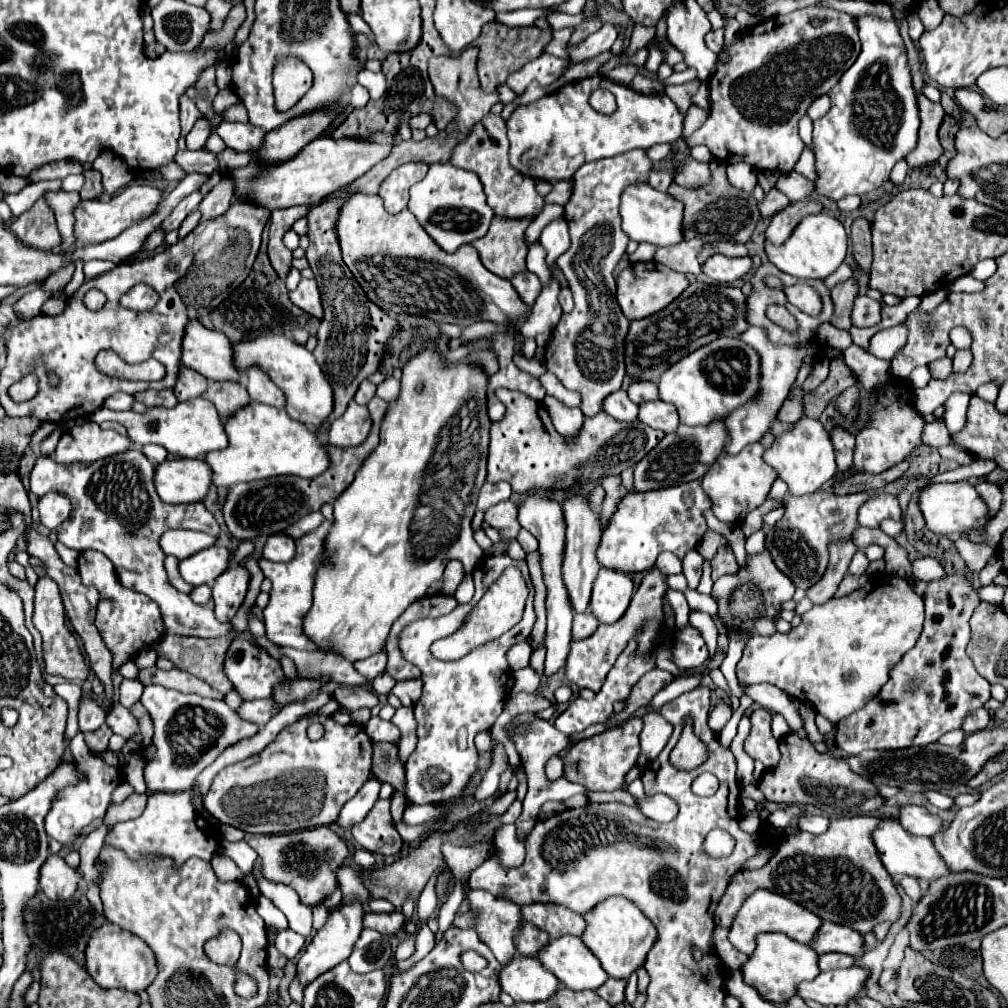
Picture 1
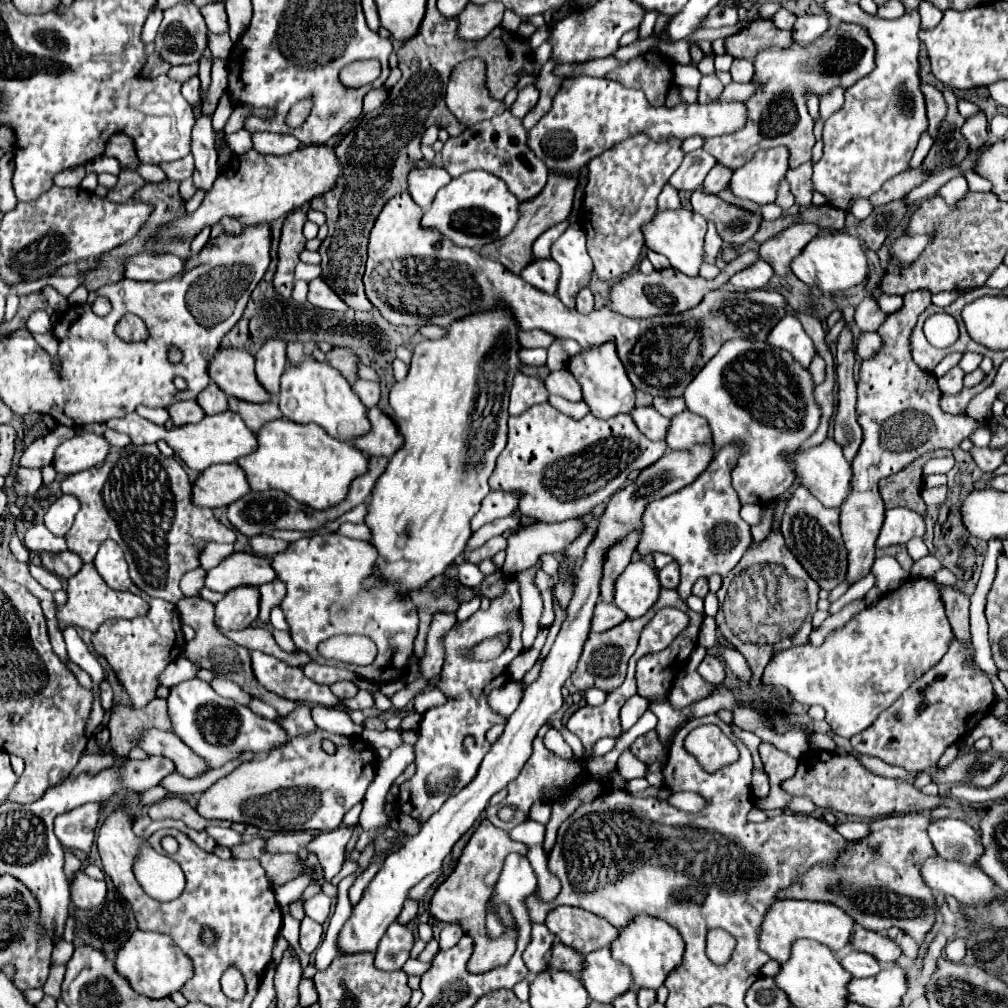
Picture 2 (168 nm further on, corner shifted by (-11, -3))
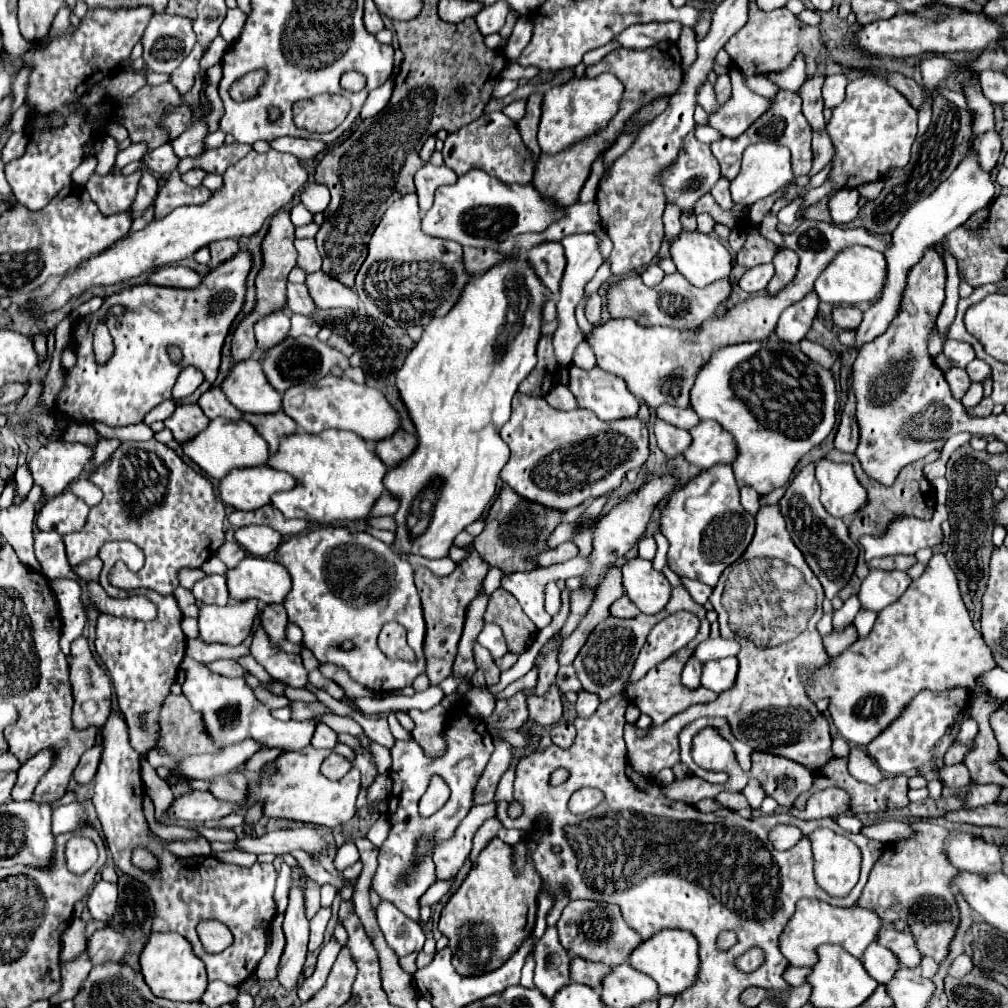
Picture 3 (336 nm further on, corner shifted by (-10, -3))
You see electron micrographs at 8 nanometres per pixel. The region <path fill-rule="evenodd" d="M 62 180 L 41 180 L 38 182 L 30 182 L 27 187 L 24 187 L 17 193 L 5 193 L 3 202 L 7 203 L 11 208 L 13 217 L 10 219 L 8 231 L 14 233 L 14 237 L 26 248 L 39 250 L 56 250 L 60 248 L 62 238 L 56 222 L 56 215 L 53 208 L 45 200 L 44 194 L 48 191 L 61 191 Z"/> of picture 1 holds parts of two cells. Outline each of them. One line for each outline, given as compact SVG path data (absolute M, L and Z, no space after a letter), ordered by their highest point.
M59 179L30 182L30 184L20 192L5 193L3 195L3 202L9 205L13 216L19 216L32 207L33 203L35 203L41 195L48 193L48 191L57 192L61 190L62 180Z
M41 195L32 207L21 213L19 216L13 216L9 223L8 231L14 233L14 237L26 248L39 249L39 250L56 250L60 248L62 238L56 222L56 215L53 208L45 200L44 195Z

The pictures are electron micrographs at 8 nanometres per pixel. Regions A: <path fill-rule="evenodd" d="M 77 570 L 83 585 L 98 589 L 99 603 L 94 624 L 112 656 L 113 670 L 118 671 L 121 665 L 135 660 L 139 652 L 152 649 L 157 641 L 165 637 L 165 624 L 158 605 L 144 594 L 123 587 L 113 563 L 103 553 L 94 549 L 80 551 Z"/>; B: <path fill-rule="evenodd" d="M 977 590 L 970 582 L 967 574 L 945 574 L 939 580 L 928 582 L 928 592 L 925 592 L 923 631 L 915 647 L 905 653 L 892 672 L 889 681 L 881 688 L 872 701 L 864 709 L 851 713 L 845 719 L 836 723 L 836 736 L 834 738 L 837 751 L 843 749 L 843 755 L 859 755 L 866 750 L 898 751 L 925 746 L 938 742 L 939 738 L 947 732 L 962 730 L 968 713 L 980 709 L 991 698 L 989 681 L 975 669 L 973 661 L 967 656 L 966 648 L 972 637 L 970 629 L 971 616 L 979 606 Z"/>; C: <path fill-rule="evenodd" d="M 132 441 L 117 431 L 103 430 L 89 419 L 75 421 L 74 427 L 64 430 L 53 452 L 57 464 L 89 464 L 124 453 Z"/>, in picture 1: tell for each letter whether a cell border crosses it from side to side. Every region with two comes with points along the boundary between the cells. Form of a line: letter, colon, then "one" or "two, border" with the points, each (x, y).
A: one
B: one
C: one

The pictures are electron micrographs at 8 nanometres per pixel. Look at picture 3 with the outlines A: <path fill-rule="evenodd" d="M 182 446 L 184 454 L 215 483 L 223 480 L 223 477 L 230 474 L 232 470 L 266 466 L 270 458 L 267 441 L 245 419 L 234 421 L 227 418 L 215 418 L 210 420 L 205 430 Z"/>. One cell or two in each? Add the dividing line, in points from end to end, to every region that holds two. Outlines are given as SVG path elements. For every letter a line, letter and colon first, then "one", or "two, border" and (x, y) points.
A: one

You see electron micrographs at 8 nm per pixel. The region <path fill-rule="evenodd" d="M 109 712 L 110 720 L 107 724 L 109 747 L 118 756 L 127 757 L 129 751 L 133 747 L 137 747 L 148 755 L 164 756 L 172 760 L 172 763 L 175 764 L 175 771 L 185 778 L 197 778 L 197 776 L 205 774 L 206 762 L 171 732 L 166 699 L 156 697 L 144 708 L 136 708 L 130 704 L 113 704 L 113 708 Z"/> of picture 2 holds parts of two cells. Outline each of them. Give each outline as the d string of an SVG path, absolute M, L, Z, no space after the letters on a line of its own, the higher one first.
M156 697L144 708L136 708L130 704L113 704L109 712L109 747L118 756L127 757L129 751L137 747L139 733L145 728L171 731L166 699Z
M155 727L145 728L139 733L137 748L148 755L164 756L172 760L175 771L185 778L197 778L205 774L206 762L171 731Z

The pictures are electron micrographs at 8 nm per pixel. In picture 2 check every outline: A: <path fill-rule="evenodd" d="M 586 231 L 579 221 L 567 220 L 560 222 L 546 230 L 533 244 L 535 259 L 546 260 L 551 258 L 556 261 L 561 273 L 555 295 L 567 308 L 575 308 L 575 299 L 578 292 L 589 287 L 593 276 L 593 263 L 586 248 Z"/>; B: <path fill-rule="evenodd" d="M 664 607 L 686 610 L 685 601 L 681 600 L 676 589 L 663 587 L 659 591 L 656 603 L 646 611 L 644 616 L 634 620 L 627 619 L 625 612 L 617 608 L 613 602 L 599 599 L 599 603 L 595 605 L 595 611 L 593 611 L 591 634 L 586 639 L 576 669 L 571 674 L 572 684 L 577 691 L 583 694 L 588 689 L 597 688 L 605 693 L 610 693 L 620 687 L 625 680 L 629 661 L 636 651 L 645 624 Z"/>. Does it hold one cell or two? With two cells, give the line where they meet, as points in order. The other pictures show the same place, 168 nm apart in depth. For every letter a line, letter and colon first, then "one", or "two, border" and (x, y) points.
A: two, border (572, 222), (551, 244), (551, 257)
B: two, border (626, 619), (605, 631), (591, 633)

